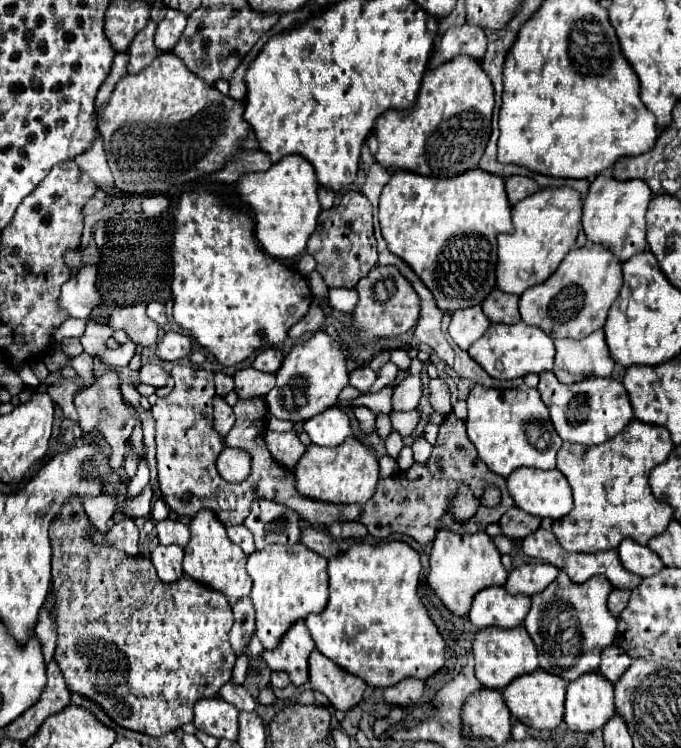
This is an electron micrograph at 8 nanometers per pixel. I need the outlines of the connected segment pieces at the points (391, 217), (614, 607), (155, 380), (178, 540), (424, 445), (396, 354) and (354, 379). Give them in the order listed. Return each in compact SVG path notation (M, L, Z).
M480 169L466 171L454 179L430 179L414 175L408 171L396 171L382 191L378 219L382 237L388 243L388 249L398 255L432 291L438 309L452 313L458 309L482 305L488 293L496 287L494 275L494 243L498 233L506 233L512 227L510 205L506 203L506 191L502 179L496 175L486 175Z
M612 589L610 597L608 597L608 609L610 609L610 613L612 613L614 617L618 617L618 615L624 611L628 599L630 599L630 591L626 591L626 589L614 591L614 589Z
M144 365L140 369L140 381L160 389L160 387L168 385L168 373L160 365Z
M164 519L156 523L158 529L158 539L162 545L180 545L186 547L190 541L190 529L182 523L182 521L172 521L172 519Z
M418 437L414 441L414 445L412 445L412 451L414 451L414 461L420 463L420 465L424 465L428 461L430 453L432 453L432 445L424 437Z
M394 349L390 353L390 361L400 369L400 371L408 371L410 369L410 357L404 349Z
M366 365L366 367L358 367L350 373L350 385L356 387L360 393L368 393L370 385L376 381L376 373Z

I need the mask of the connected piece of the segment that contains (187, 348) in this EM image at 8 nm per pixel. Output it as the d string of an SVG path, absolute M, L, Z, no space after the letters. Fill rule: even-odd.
M168 331L156 347L156 357L162 361L178 361L192 353L192 341L176 331Z

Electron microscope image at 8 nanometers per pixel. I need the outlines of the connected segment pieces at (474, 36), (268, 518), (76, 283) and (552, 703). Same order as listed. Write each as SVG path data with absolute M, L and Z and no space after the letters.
M462 25L448 29L444 37L440 37L438 47L434 49L430 57L430 69L436 69L438 65L458 57L458 55L468 55L476 61L482 61L486 53L486 35L480 27L474 25Z
M266 499L252 505L244 523L252 535L256 551L268 545L294 545L300 541L300 517L296 511L278 503L266 503Z
M84 265L78 273L74 273L64 285L60 295L60 307L68 311L70 317L88 319L96 305L102 305L104 299L96 289L98 265Z
M538 669L534 671L534 675L522 675L522 679L514 679L514 683L510 683L510 687L506 687L502 691L504 703L510 709L512 717L520 723L524 723L526 727L534 727L534 729L546 729L552 731L556 729L562 719L564 719L564 697L566 697L566 681L558 679L554 675L546 675L546 671Z

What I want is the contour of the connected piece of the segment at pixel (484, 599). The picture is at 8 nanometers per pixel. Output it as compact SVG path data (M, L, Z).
M488 587L474 597L468 619L476 629L512 629L524 623L530 605L532 599L526 595L510 595L504 587Z

